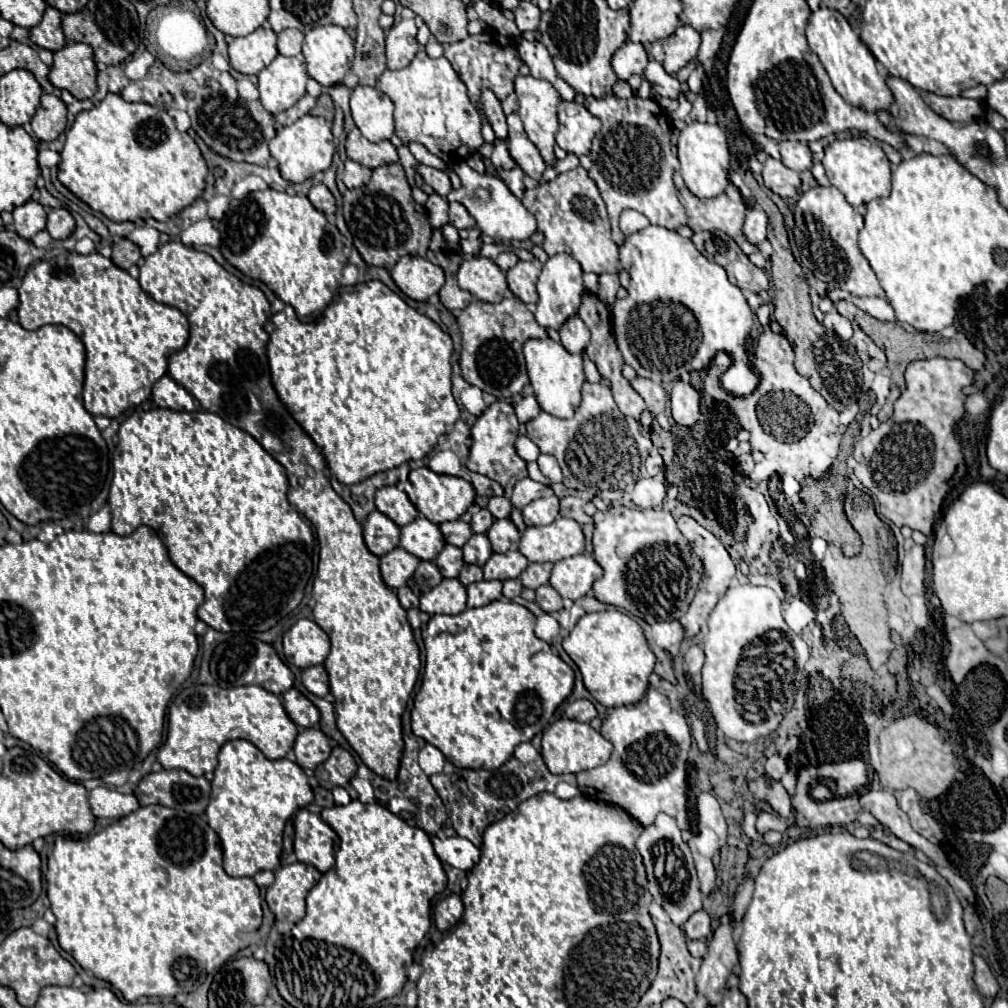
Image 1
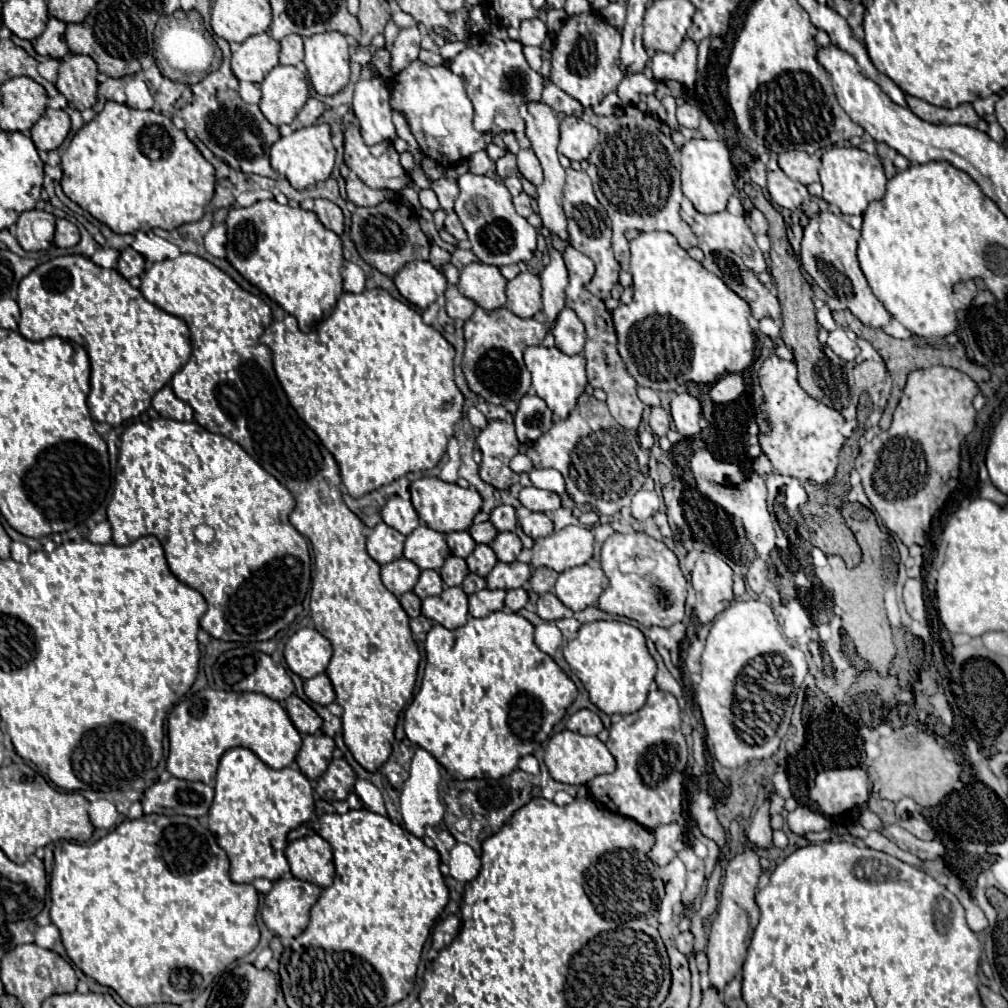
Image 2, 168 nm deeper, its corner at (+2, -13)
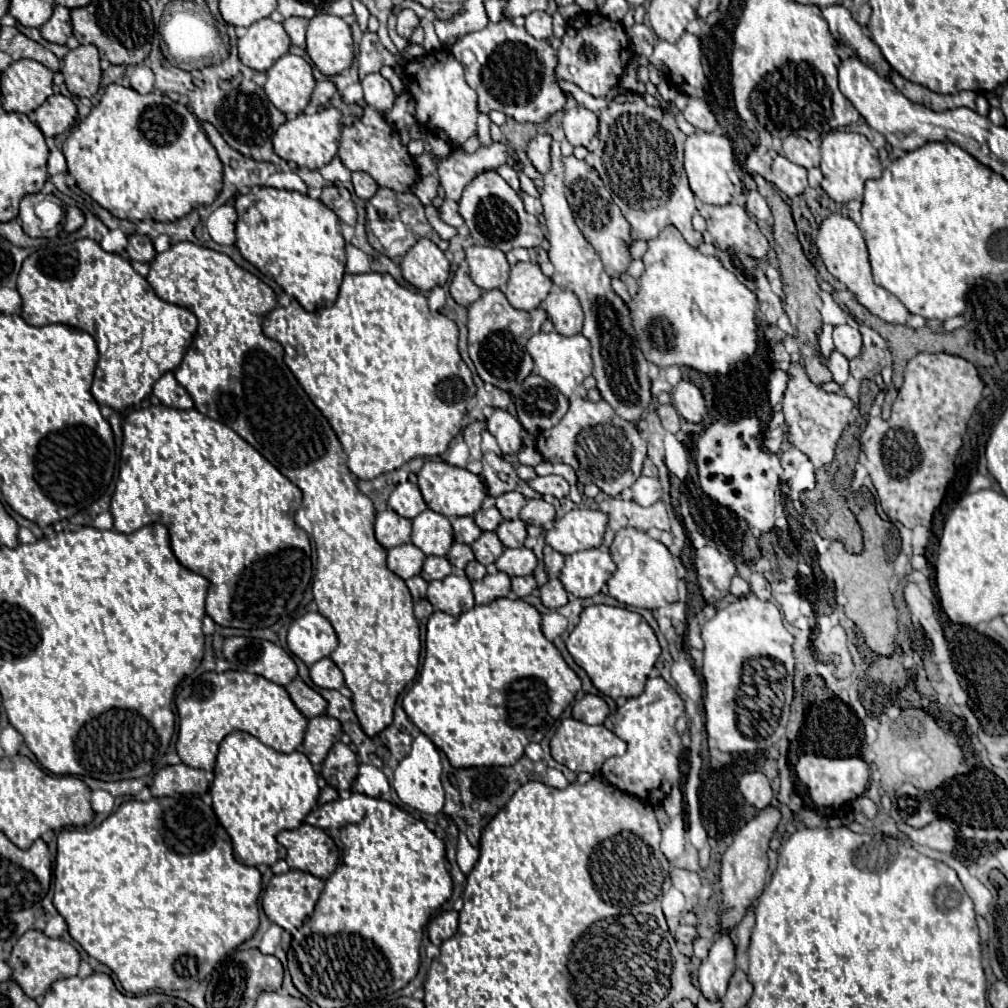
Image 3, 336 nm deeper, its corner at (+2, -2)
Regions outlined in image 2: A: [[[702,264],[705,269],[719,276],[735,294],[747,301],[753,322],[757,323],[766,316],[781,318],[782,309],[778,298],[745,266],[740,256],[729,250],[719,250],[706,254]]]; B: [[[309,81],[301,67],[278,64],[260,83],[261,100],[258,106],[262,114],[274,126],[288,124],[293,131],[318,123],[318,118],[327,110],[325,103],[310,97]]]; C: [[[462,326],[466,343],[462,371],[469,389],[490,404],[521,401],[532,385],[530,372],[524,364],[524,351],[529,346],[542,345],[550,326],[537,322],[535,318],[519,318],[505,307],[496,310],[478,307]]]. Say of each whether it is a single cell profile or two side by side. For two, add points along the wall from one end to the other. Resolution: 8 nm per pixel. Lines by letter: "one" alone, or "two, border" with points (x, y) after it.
A: one
B: two, border (309, 96), (300, 110), (291, 124)
C: one

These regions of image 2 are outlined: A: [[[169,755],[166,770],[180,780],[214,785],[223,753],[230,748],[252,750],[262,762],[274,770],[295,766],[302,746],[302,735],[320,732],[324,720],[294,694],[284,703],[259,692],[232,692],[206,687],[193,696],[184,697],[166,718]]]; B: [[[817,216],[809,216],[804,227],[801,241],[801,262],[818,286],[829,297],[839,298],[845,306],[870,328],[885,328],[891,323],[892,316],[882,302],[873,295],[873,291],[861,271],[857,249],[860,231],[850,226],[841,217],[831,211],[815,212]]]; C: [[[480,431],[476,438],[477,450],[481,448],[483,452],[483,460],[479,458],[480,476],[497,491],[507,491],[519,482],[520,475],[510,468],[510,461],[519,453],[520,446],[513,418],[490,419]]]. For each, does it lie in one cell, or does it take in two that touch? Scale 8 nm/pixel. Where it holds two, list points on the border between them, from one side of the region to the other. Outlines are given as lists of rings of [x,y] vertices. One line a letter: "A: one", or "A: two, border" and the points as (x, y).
A: two, border (282, 703), (292, 723), (302, 734)
B: one
C: one

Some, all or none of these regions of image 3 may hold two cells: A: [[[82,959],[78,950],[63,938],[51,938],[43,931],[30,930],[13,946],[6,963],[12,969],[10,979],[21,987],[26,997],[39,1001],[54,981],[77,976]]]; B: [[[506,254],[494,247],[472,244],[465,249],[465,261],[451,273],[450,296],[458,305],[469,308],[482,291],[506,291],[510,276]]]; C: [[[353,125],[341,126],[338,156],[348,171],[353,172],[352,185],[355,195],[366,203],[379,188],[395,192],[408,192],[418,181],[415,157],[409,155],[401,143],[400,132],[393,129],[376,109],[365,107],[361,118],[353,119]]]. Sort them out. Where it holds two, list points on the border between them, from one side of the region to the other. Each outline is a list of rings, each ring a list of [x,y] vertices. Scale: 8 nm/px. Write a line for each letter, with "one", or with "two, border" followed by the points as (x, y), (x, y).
A: one
B: two, border (465, 259), (468, 275), (482, 290)
C: two, border (353, 172), (355, 170), (366, 172), (379, 187)

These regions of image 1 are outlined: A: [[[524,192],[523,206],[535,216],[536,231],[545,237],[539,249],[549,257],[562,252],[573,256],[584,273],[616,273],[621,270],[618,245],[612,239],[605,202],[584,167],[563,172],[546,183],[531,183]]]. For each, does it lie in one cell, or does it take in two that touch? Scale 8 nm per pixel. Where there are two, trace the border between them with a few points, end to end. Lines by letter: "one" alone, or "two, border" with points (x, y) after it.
A: one

